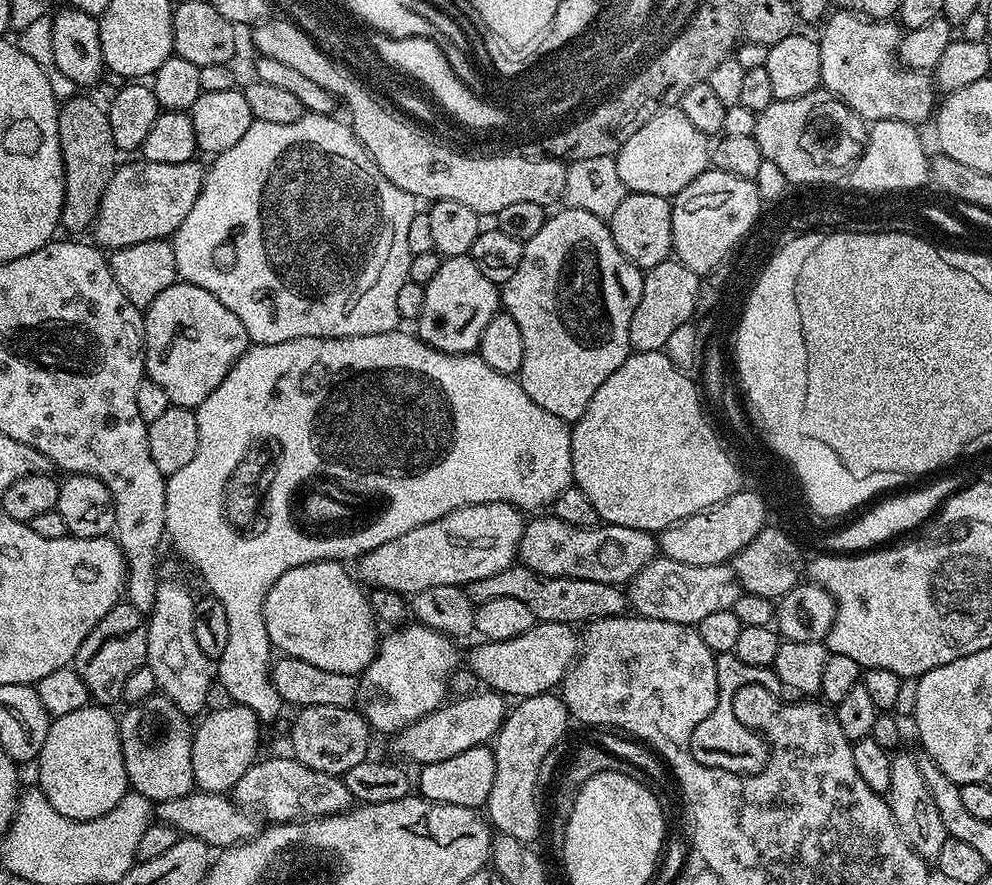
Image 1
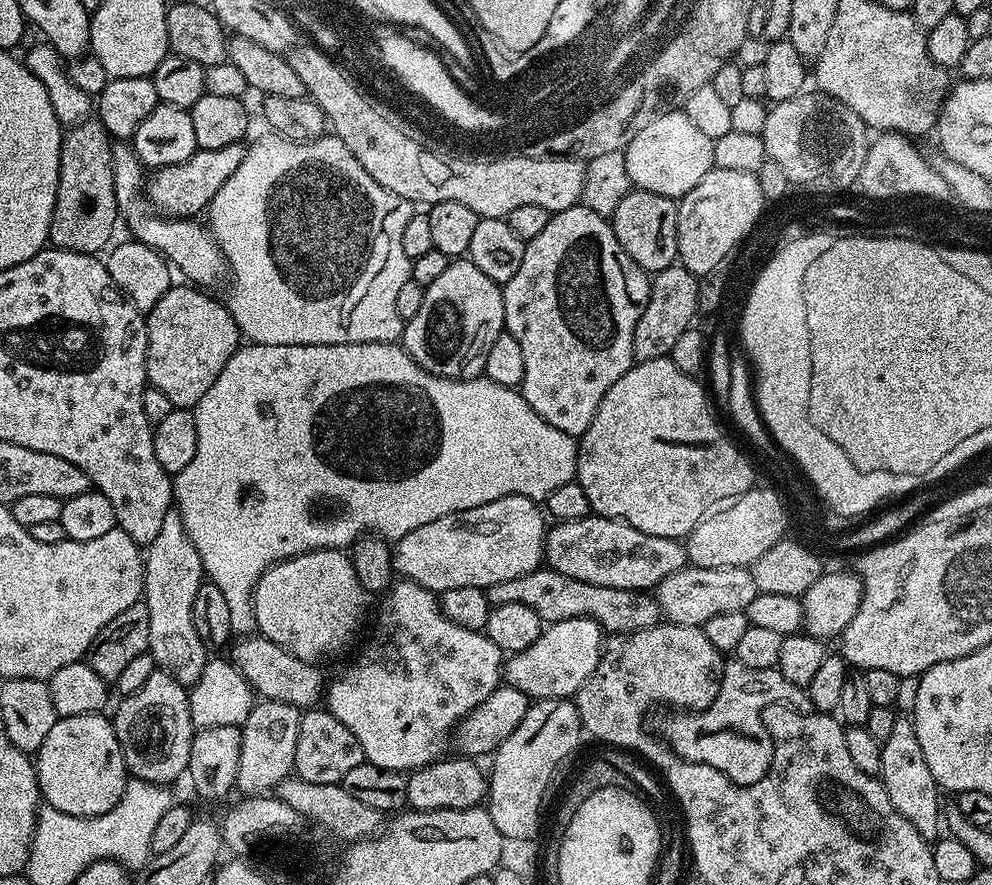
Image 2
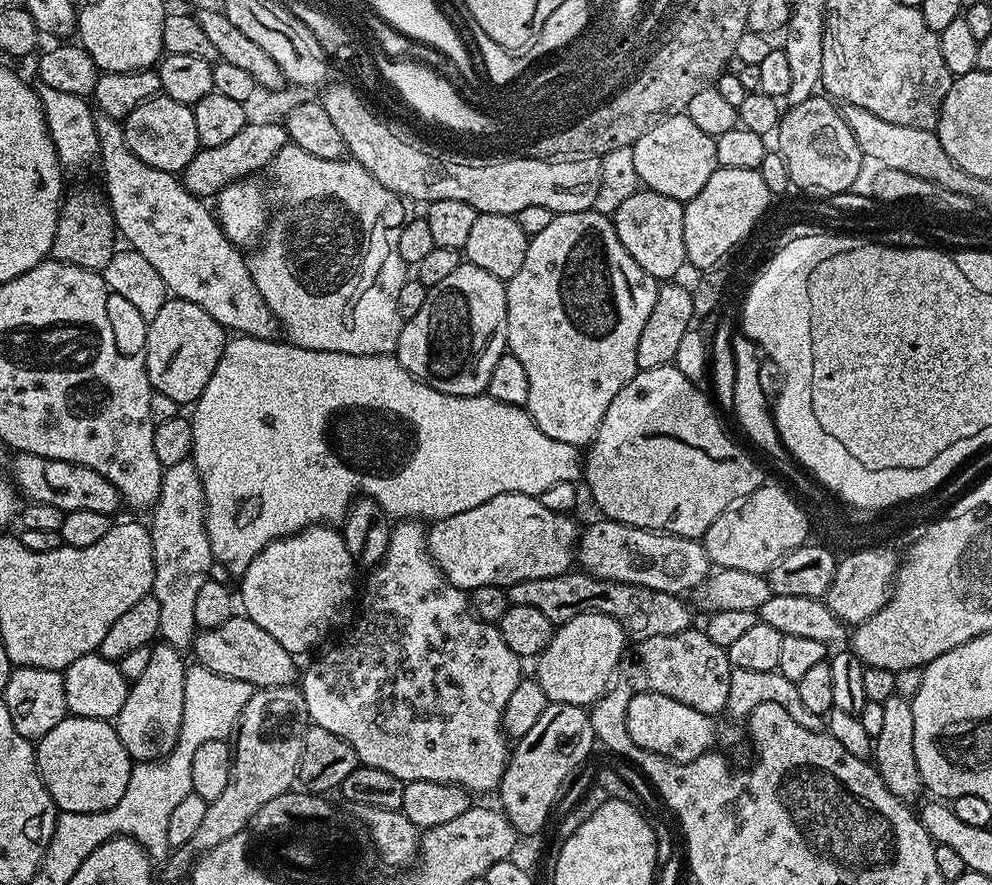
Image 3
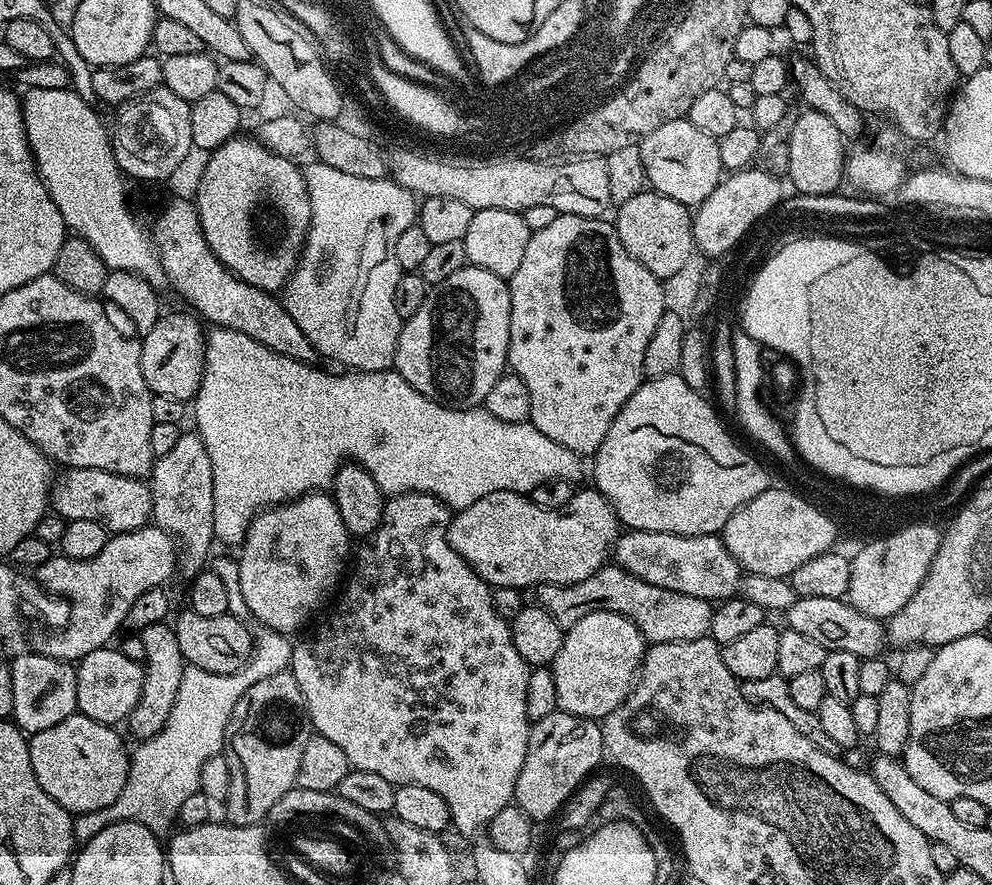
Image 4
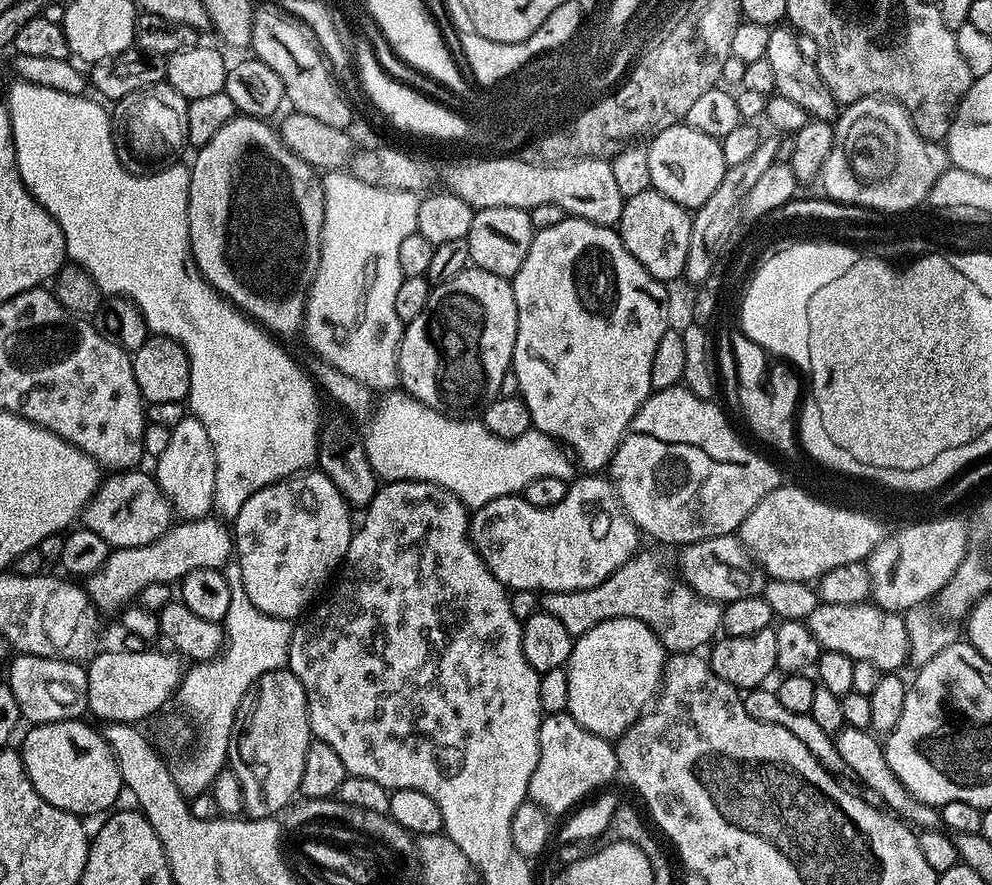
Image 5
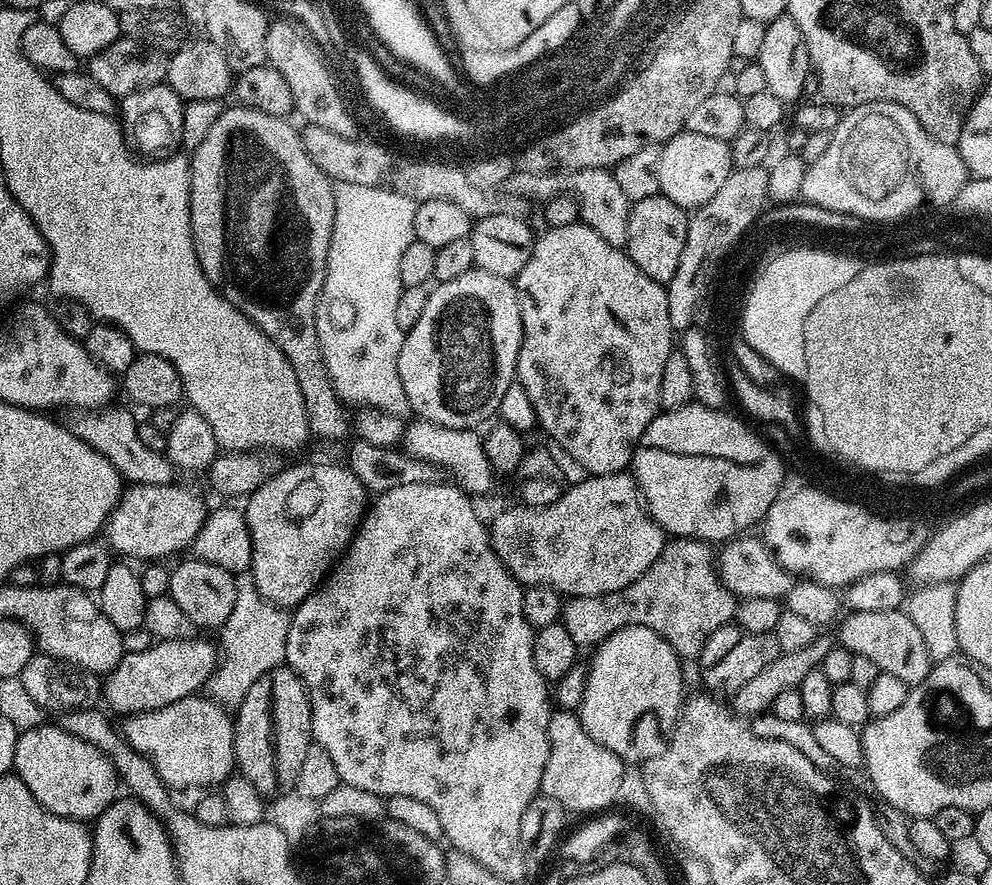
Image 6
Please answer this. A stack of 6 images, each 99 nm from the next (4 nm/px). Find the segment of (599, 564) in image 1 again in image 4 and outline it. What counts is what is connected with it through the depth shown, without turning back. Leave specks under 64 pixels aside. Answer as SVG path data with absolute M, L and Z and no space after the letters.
M624 530L616 537L614 562L642 578L642 582L650 582L650 586L662 586L662 590L690 594L709 602L730 600L742 588L741 566L730 550L726 550L719 535L679 536L669 532Z

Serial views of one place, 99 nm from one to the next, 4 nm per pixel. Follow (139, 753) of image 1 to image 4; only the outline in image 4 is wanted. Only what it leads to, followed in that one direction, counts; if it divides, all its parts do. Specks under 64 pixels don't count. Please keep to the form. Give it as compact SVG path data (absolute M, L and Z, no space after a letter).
M171 623L146 626L138 634L146 650L143 663L144 681L142 682L142 694L134 710L128 715L126 727L136 735L136 738L149 740L162 730L162 726L166 726L166 718L170 718L170 710L174 710L174 698L178 694L178 686L182 686L186 663Z

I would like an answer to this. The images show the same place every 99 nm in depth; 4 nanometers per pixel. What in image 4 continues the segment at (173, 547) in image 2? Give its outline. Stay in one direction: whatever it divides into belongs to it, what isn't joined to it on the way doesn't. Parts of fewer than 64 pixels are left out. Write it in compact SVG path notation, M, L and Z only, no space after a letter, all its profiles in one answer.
M195 430L181 431L178 442L166 454L155 457L150 477L152 489L152 519L155 527L164 529L173 537L178 545L178 568L188 578L205 571L213 551L212 544L216 540L214 534L214 470L210 470L210 454L206 454L206 446L199 432Z

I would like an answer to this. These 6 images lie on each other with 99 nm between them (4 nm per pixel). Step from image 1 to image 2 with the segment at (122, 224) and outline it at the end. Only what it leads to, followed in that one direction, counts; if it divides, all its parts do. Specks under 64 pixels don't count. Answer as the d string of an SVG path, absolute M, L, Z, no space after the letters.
M243 143L222 146L222 150L197 150L193 156L186 158L186 162L155 169L146 180L148 202L165 217L199 217L214 194L222 190L226 178L230 178L230 174L242 166L245 151Z

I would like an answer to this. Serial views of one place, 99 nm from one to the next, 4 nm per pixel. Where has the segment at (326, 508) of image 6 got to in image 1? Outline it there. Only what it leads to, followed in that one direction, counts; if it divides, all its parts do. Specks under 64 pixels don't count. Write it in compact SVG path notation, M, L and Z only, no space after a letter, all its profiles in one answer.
M319 560L316 564L303 564L286 570L286 574L270 586L270 594L266 594L264 599L266 634L270 634L273 649L285 657L293 656L302 662L310 662L310 666L318 666L318 670L334 670L334 674L359 677L376 657L378 621L372 615L368 592L358 583L357 577L353 573L352 577L344 568L347 567L338 560Z

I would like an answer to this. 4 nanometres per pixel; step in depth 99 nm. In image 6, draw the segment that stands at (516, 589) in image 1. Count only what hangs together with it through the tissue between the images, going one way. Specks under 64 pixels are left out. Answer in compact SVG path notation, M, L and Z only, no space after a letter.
M669 539L660 557L650 566L650 570L646 570L642 578L630 582L630 586L601 596L574 596L565 599L560 609L559 623L563 624L569 632L570 638L574 638L577 649L580 650L595 649L606 638L610 638L610 634L623 628L646 626L654 630L654 634L661 636L676 651L677 656L699 657L710 634L733 623L738 603L737 597L733 596L732 591L720 580L718 564L714 559L714 548L713 552L712 548L711 543L703 540Z

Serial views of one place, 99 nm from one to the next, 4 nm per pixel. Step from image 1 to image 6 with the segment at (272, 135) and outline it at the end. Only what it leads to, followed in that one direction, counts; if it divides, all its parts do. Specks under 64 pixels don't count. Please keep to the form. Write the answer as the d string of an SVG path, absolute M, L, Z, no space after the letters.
M336 184L335 190L334 230L330 238L324 285L316 307L316 329L322 358L334 382L334 390L345 405L362 404L358 406L377 408L404 418L409 415L410 409L406 390L402 390L402 378L398 374L398 354L402 350L405 332L398 330L394 310L398 307L401 290L398 262L406 246L410 246L414 239L417 201L398 194L388 186Z

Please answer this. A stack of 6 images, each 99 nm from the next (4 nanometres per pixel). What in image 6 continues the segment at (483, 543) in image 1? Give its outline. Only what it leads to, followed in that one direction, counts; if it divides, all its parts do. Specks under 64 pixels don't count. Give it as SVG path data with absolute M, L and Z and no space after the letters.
M627 471L611 472L605 476L588 476L572 489L561 491L560 500L554 506L525 508L515 506L500 512L490 520L492 549L508 568L509 574L521 585L541 584L565 597L601 596L630 586L662 554L666 543L664 529L657 526L642 503L636 477Z

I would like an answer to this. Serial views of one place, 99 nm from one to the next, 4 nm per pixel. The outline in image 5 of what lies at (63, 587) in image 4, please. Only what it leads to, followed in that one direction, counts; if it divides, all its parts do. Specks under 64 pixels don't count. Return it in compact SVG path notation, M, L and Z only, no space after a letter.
M209 514L202 520L185 520L173 523L172 527L168 529L168 533L154 542L146 542L146 546L111 549L103 566L94 575L87 577L88 599L101 613L113 612L116 614L125 606L131 605L139 597L140 592L146 590L146 586L154 586L154 582L175 585L183 580L186 574L190 574L190 570L198 570L199 568L223 569L234 556L234 532L229 525L227 528L224 524L227 523L223 519Z

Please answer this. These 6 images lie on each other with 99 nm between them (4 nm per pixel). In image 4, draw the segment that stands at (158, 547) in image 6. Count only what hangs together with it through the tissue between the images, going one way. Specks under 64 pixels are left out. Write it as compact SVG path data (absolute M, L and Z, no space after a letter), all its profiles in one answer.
M70 468L63 473L65 476L57 475L54 483L50 488L50 508L55 515L60 516L63 520L81 520L82 522L98 522L103 528L107 528L109 533L133 532L139 528L145 527L152 519L152 489L144 480L135 480L122 474L110 474L110 470L90 470L89 468Z

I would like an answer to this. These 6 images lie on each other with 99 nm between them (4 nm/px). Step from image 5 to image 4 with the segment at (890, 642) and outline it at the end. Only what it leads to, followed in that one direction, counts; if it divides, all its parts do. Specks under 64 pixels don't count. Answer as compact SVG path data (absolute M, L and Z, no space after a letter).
M802 596L788 607L787 627L798 630L805 638L820 643L829 652L847 650L850 654L867 658L880 656L886 645L886 628L883 623L862 614L844 598L810 598Z

